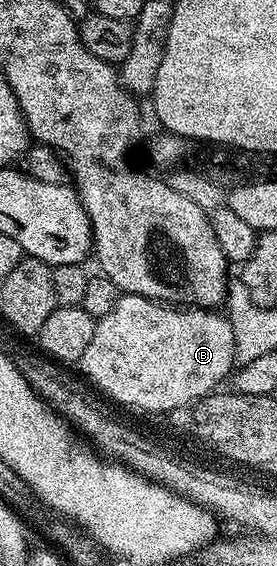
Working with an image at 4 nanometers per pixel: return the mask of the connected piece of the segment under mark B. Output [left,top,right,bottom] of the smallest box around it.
[78,294,236,413]

